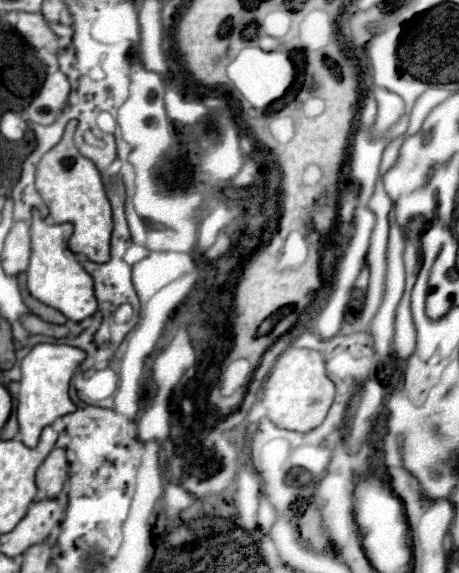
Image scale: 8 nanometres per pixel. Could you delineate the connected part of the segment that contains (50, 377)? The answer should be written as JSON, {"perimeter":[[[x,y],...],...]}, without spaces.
{"perimeter":[[[37,344],[21,360],[23,378],[19,382],[17,420],[19,420],[19,436],[25,446],[29,448],[37,446],[39,434],[45,426],[53,424],[57,418],[65,414],[75,412],[75,404],[69,398],[69,382],[83,360],[85,352],[81,348],[73,348],[67,344]]]}

